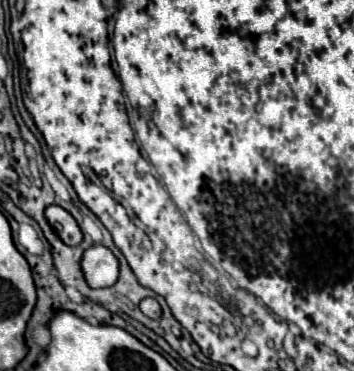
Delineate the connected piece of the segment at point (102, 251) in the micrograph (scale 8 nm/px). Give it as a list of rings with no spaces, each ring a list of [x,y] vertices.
[[[92,246],[82,256],[82,270],[88,286],[108,288],[116,284],[120,264],[118,258],[106,246]]]

